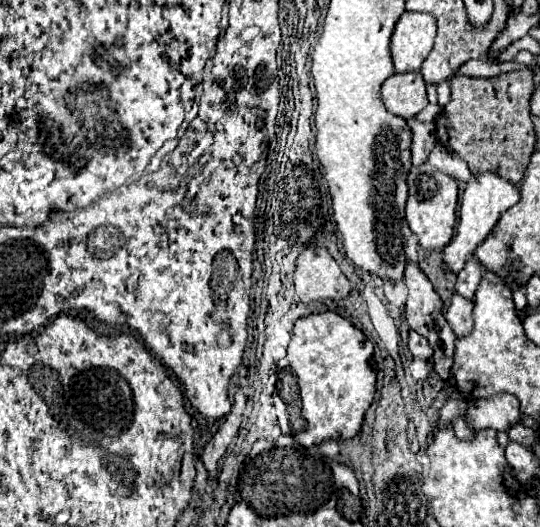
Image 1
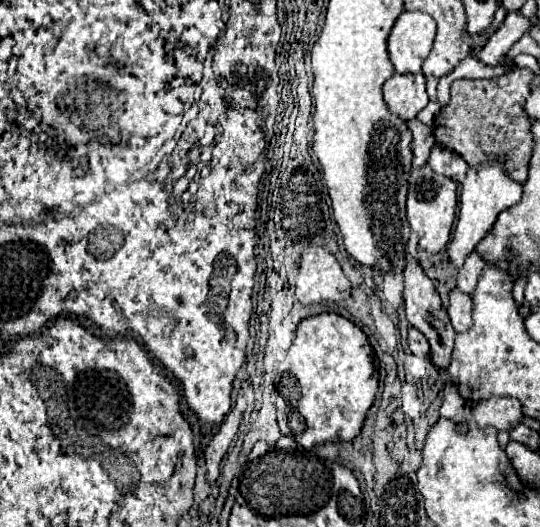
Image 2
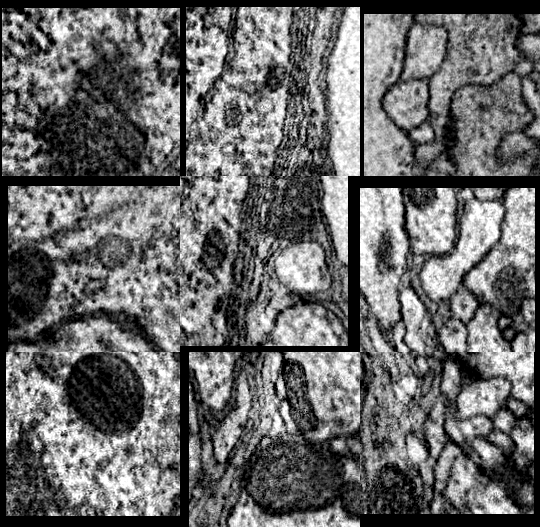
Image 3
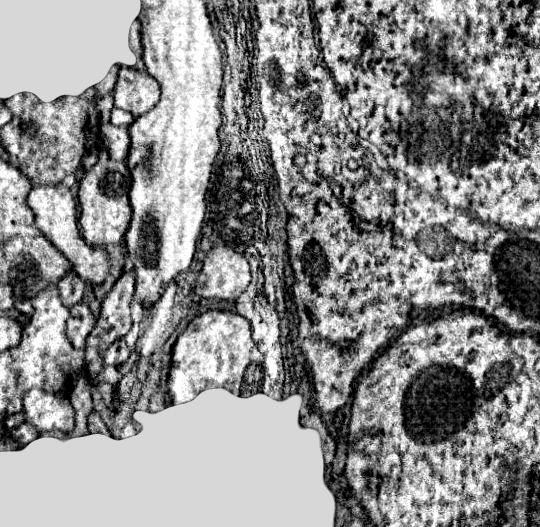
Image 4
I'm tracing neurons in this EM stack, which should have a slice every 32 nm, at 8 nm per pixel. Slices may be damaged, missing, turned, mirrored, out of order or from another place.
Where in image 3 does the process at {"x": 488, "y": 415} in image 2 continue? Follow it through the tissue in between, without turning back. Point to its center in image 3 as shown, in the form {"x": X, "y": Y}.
{"x": 483, "y": 397}

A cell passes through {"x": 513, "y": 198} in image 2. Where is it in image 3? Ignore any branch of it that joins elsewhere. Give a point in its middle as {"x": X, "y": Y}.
{"x": 479, "y": 230}

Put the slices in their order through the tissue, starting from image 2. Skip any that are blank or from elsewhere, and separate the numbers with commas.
2, 1, 4, 3

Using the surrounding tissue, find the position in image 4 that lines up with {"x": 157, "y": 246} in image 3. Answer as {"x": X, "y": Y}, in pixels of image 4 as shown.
{"x": 390, "y": 237}

